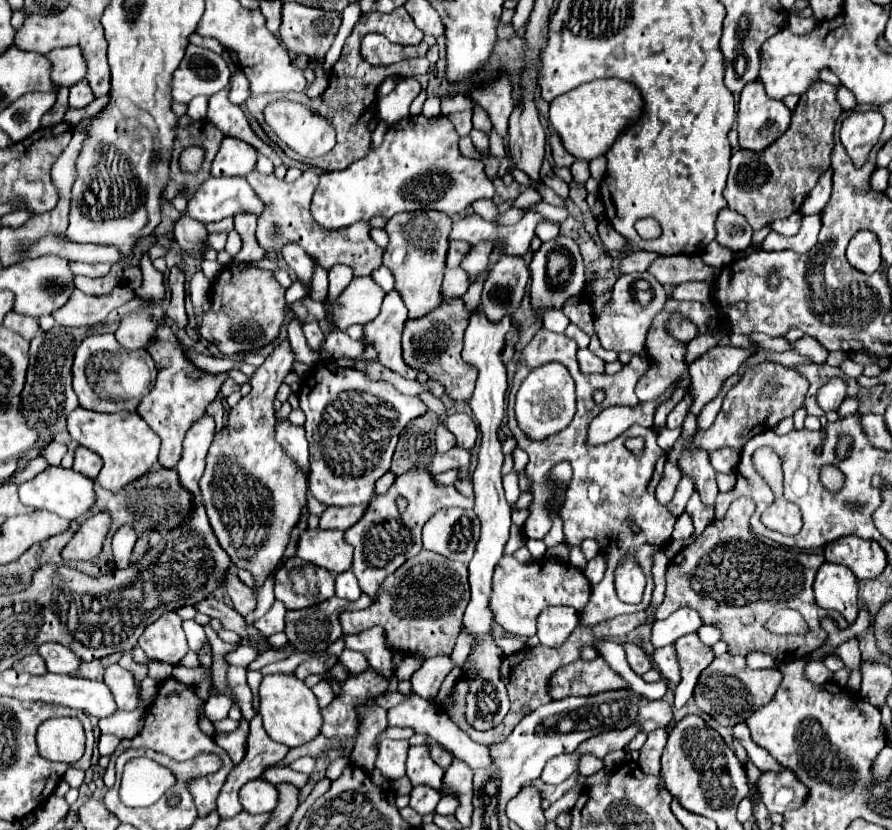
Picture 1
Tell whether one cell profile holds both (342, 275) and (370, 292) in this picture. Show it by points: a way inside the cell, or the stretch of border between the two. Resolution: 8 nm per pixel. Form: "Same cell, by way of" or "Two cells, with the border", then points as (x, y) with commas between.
Two cells, with the border (331, 306), (334, 305), (334, 301), (339, 298), (342, 291), (347, 288), (354, 277)

